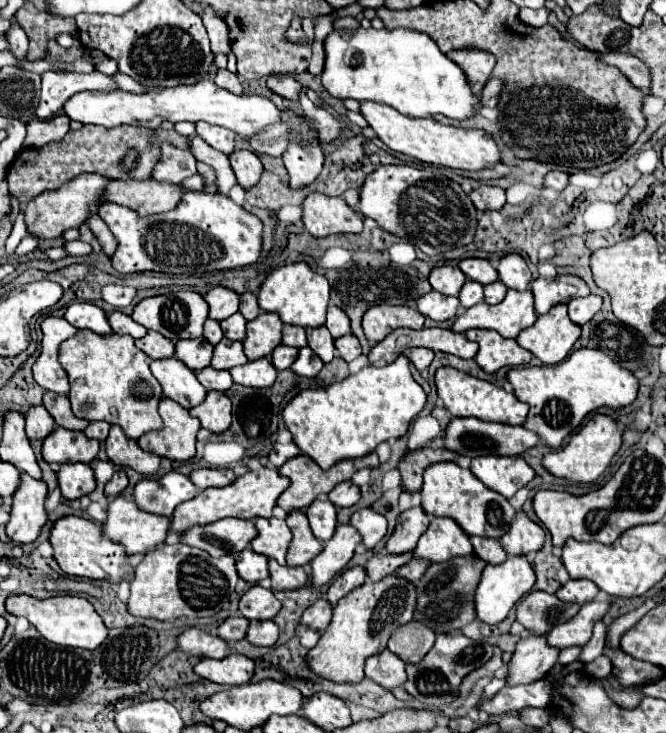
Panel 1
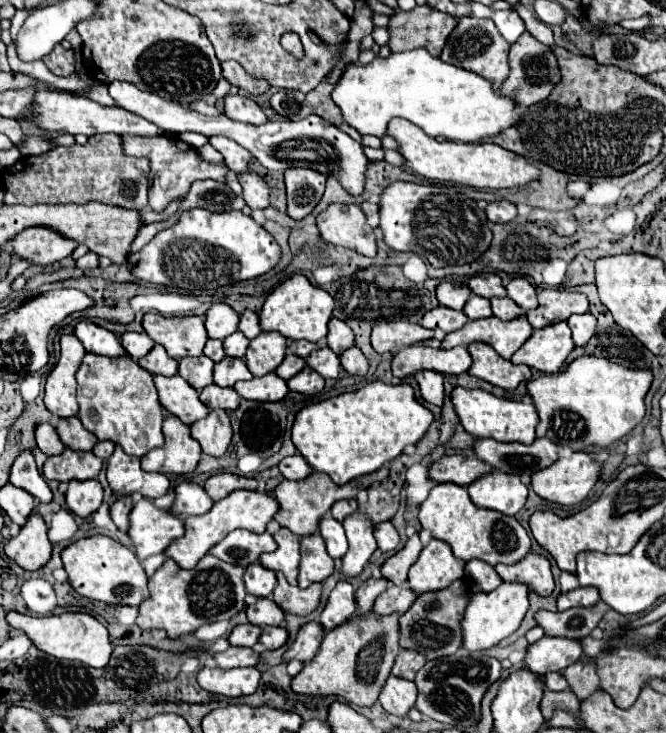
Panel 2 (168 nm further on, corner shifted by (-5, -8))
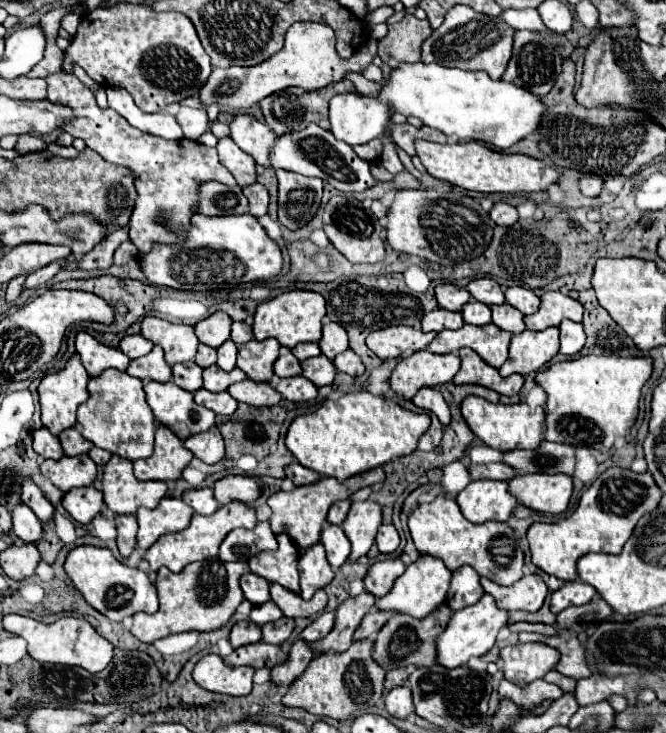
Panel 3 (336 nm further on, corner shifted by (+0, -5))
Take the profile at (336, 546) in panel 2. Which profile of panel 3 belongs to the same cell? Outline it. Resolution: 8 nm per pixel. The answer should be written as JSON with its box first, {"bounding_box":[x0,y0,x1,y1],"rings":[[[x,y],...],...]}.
{"bounding_box":[321,521,351,567],"rings":[[[325,521],[325,527],[321,531],[321,543],[325,545],[327,559],[329,559],[331,567],[341,567],[347,561],[349,551],[351,551],[351,543],[339,525]]]}

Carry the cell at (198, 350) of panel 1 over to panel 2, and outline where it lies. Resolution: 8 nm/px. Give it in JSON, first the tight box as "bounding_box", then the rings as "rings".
{"bounding_box":[178,356,214,392],"rings":[[[198,356],[198,358],[182,358],[178,364],[178,374],[198,392],[202,388],[206,388],[208,384],[212,384],[212,368],[214,362],[206,356]]]}

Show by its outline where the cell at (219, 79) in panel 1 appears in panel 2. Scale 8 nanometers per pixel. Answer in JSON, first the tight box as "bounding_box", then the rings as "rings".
{"bounding_box":[224,96,268,126],"rings":[[[226,96],[224,98],[224,112],[230,118],[234,118],[236,122],[244,122],[244,124],[260,126],[260,124],[268,122],[262,108],[246,96]]]}

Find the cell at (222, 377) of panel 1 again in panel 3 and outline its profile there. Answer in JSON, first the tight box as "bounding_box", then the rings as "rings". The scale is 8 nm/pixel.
{"bounding_box":[195,389,237,415],"rings":[[[197,389],[195,391],[195,403],[219,413],[219,415],[233,415],[233,411],[237,409],[237,401],[227,393],[211,393],[207,389]]]}

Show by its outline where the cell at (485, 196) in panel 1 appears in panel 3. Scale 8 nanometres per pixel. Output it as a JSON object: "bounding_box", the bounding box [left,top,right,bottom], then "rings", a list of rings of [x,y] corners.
{"bounding_box":[489,203,519,227],"rings":[[[495,203],[493,209],[489,211],[489,215],[497,225],[503,225],[503,227],[509,227],[519,219],[517,209],[513,205],[509,205],[509,203]]]}

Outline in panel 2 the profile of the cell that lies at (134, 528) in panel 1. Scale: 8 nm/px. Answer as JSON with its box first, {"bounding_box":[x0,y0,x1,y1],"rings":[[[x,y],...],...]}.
{"bounding_box":[130,498,184,558],"rings":[[[142,498],[134,504],[130,512],[130,540],[136,546],[136,556],[148,558],[152,554],[162,554],[174,538],[184,534],[182,518],[166,514],[166,510],[156,508],[150,500]]]}

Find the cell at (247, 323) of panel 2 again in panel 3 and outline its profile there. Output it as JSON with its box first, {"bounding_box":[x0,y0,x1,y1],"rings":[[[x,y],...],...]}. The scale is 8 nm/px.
{"bounding_box":[231,321,253,345],"rings":[[[233,321],[233,325],[231,325],[231,339],[237,345],[243,345],[243,343],[253,339],[253,331],[251,331],[251,327],[245,321]]]}

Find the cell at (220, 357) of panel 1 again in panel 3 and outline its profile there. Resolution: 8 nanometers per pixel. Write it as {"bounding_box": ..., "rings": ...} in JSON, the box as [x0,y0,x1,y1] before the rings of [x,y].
{"bounding_box":[203,365,247,391],"rings":[[[211,365],[207,369],[203,369],[203,387],[209,391],[227,391],[229,385],[247,379],[247,375],[241,369],[233,369],[233,371],[223,371],[219,365]]]}

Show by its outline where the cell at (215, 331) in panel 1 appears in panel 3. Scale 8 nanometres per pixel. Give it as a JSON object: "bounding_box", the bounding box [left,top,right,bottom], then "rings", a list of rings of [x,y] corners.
{"bounding_box":[195,345,217,367],"rings":[[[199,345],[199,349],[197,349],[197,355],[195,355],[195,363],[199,365],[199,367],[209,367],[209,365],[213,365],[217,361],[217,351],[213,349],[213,347],[209,347],[209,345]]]}

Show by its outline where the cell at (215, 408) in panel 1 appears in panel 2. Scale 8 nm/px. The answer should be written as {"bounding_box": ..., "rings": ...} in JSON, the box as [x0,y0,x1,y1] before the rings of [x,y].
{"bounding_box":[190,410,232,456],"rings":[[[210,410],[204,420],[190,426],[192,438],[200,442],[202,450],[210,456],[222,456],[232,440],[232,426],[224,410]]]}

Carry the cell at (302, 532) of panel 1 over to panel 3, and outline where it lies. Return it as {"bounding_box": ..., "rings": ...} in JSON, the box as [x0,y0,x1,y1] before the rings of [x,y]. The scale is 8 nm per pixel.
{"bounding_box":[299,543,333,599],"rings":[[[321,543],[305,549],[299,557],[299,571],[301,571],[301,597],[309,599],[317,589],[323,589],[333,579],[333,569],[325,559],[325,549]]]}

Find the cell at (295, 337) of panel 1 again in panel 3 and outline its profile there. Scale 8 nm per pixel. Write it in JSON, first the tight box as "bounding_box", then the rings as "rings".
{"bounding_box":[291,343,321,361],"rings":[[[299,343],[299,345],[295,345],[295,347],[291,349],[291,353],[293,353],[299,361],[303,361],[303,359],[307,359],[307,357],[319,355],[321,351],[319,351],[319,345],[317,345],[317,343]]]}

